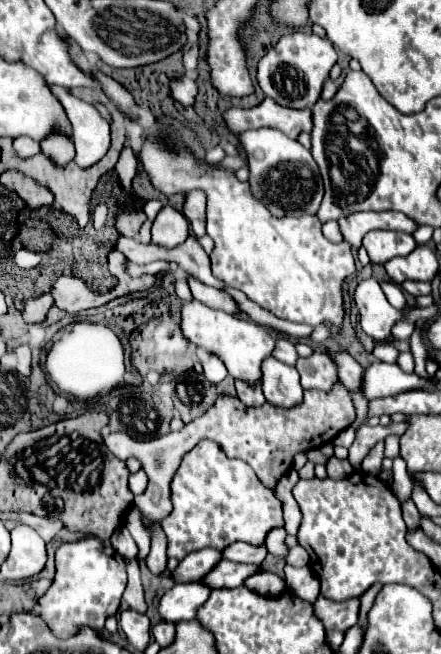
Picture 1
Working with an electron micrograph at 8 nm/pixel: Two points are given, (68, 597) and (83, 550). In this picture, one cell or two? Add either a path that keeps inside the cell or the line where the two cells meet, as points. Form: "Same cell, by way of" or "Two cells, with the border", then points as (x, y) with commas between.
Same cell, by way of (78, 574)

